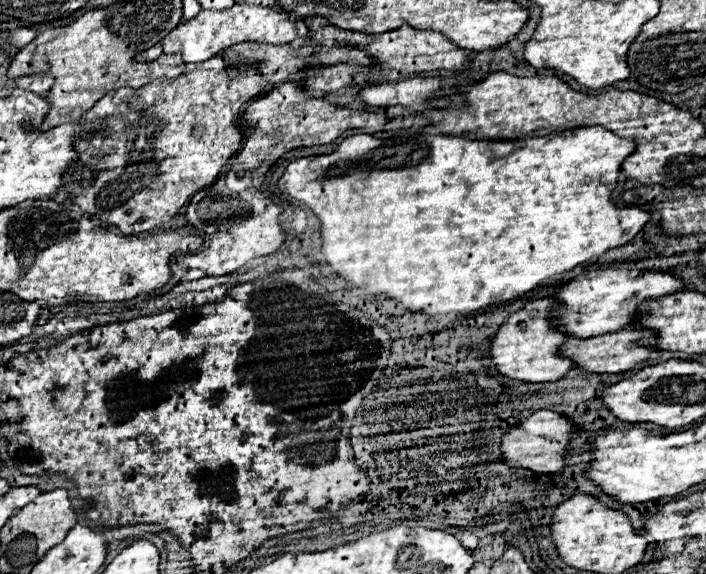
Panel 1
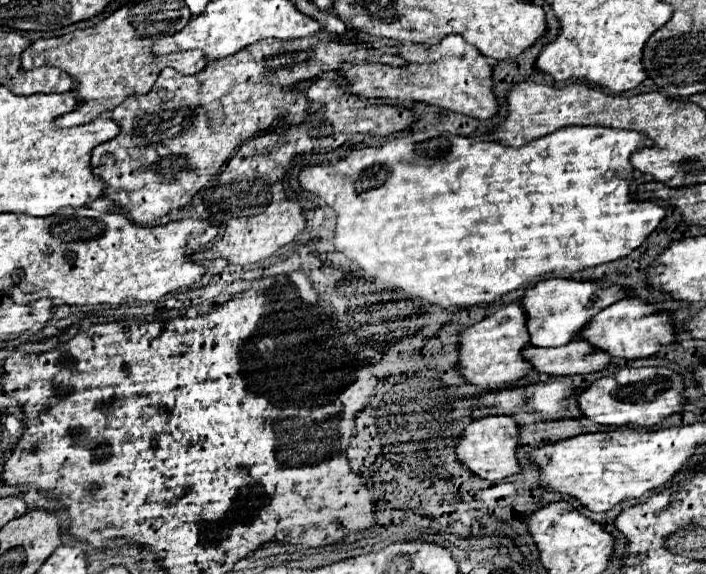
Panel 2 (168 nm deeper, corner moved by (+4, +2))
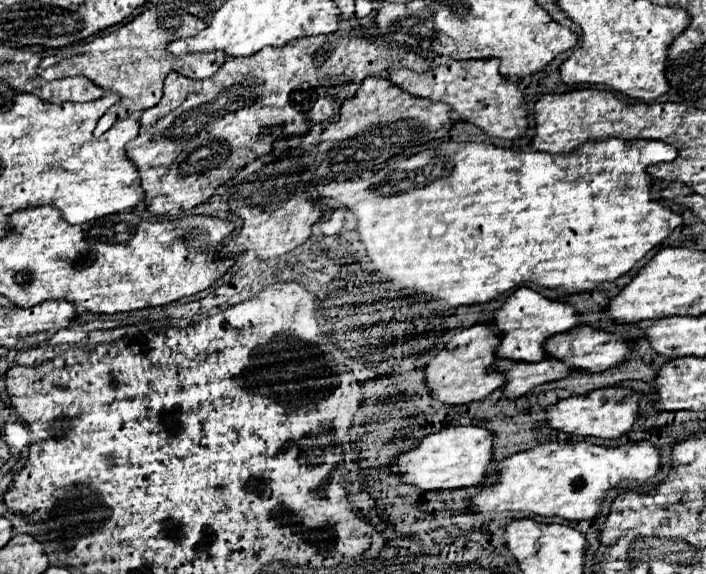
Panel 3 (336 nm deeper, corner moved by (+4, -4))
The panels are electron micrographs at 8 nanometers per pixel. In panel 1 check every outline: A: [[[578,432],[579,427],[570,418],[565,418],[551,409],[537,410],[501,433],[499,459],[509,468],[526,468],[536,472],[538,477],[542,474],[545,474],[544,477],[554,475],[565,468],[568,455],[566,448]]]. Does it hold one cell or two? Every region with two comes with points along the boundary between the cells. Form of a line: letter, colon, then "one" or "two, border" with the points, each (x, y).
A: one

